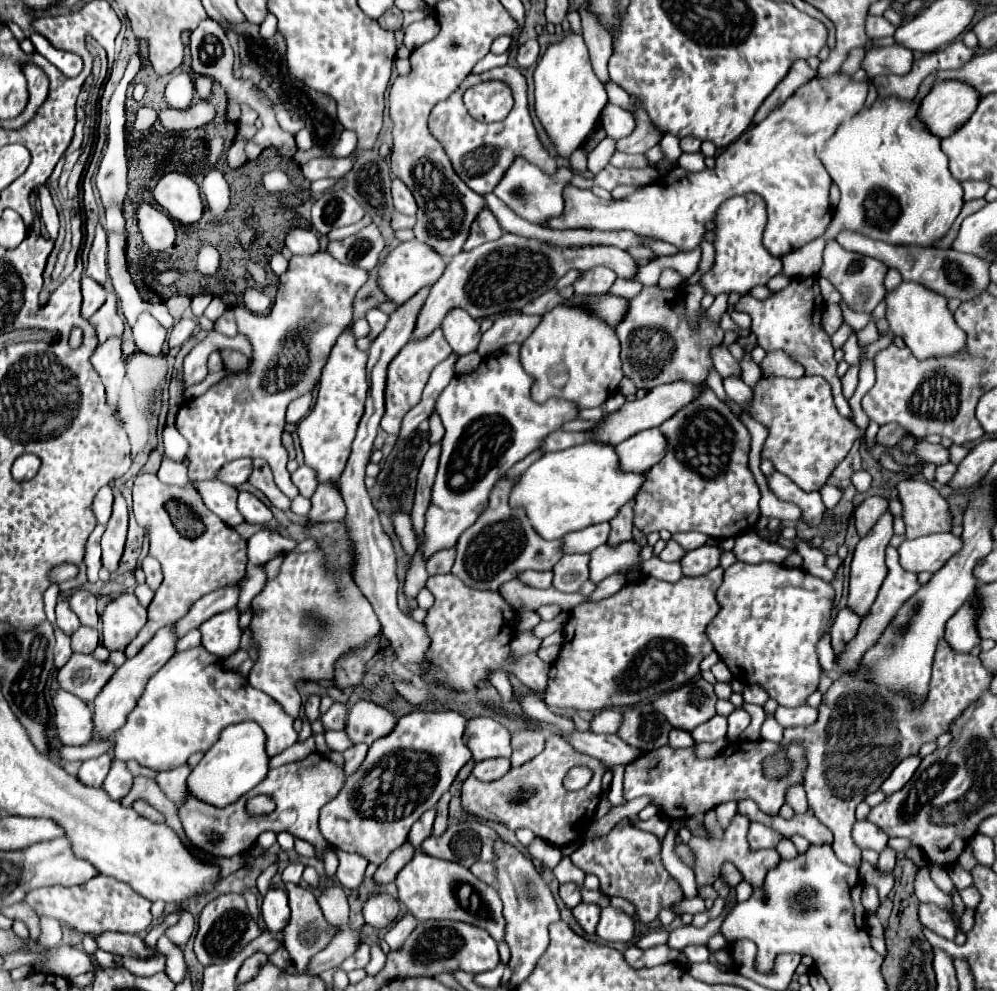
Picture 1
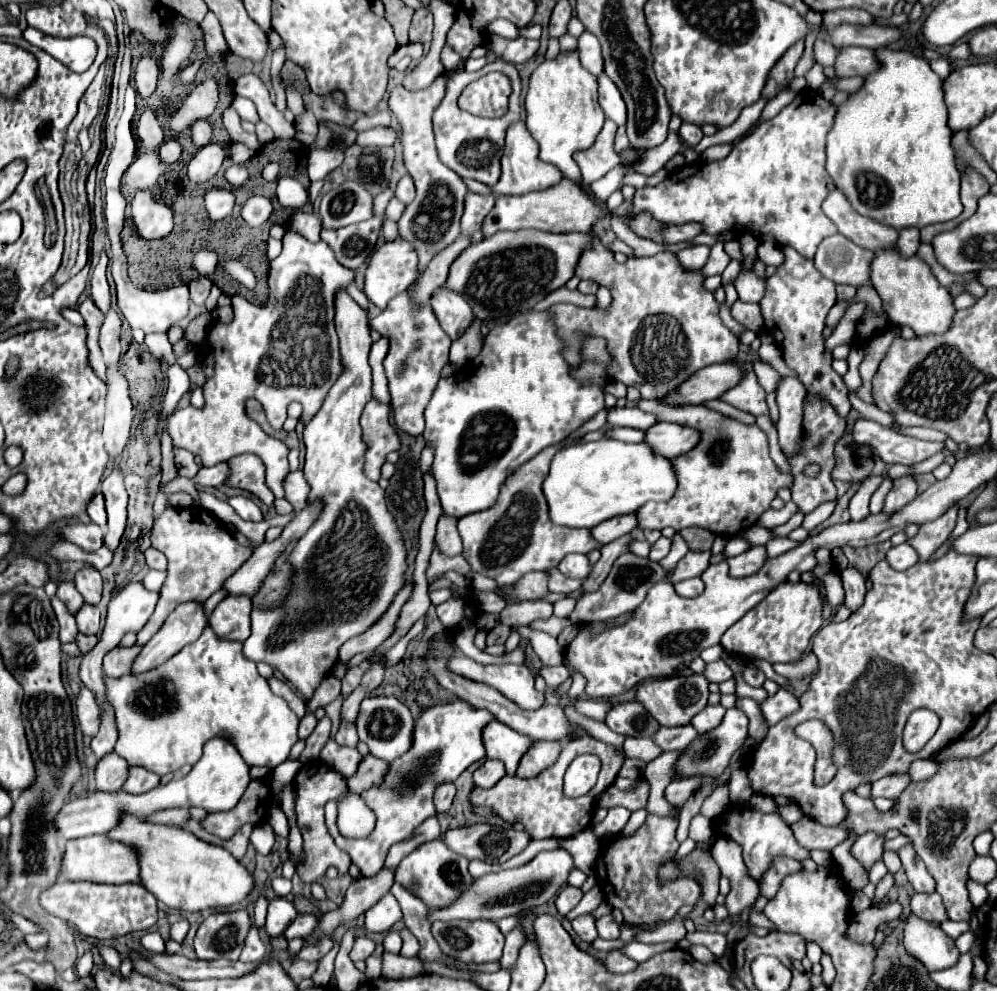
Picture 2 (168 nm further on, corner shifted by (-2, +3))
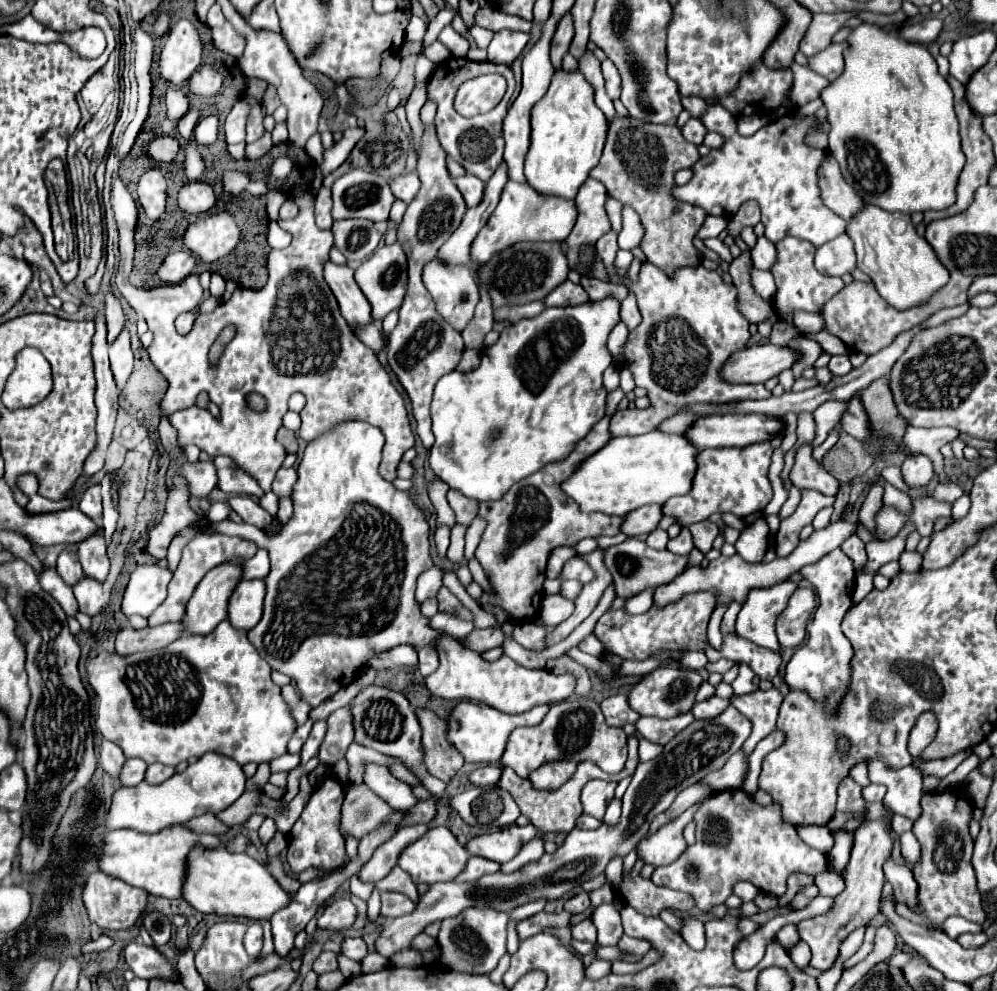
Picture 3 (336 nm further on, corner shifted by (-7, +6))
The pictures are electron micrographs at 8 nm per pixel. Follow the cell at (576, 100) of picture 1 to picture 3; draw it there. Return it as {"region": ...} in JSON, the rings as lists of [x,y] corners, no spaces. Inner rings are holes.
{"region":[[[556,71],[548,93],[532,109],[530,149],[524,159],[524,175],[532,189],[540,195],[554,195],[574,199],[580,185],[588,179],[590,171],[598,165],[608,119],[594,103],[594,87],[580,71]]]}

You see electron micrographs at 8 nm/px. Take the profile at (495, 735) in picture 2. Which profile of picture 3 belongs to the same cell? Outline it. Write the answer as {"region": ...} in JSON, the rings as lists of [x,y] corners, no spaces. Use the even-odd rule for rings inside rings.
{"region":[[[572,697],[552,703],[548,715],[540,725],[516,729],[502,755],[502,765],[514,769],[520,777],[528,779],[532,771],[548,761],[592,761],[606,773],[618,773],[626,763],[626,733],[620,727],[606,725],[600,705],[590,697]]]}

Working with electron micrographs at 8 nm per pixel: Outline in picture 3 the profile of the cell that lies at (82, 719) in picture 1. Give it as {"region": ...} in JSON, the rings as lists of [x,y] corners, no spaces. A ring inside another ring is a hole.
{"region":[[[222,621],[208,635],[184,635],[164,649],[132,653],[132,657],[102,651],[88,661],[86,671],[100,699],[98,731],[104,739],[116,743],[128,759],[138,757],[146,763],[176,767],[190,757],[202,757],[212,751],[232,757],[240,765],[248,761],[270,763],[286,753],[288,739],[296,729],[296,721],[288,705],[284,705],[280,687],[270,677],[270,665],[256,653],[254,645],[250,645],[246,631],[234,629],[230,621]]]}

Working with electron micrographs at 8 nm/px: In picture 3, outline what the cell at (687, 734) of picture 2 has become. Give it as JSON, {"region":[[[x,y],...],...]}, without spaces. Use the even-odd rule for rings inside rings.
{"region":[[[680,713],[680,717],[658,719],[658,717],[640,717],[636,721],[636,731],[652,743],[668,743],[678,731],[688,727],[694,721],[692,713]]]}

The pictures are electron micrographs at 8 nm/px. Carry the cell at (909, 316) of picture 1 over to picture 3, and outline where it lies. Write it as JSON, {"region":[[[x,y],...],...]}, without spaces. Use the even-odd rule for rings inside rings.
{"region":[[[864,205],[846,225],[846,233],[856,249],[856,267],[872,279],[878,293],[896,309],[910,309],[926,303],[928,297],[950,279],[928,241],[916,233],[910,215],[888,213],[876,205]]]}

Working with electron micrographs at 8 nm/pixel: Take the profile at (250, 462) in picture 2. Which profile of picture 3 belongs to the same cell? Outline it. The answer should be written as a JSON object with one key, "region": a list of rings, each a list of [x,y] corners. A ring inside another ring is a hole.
{"region":[[[216,457],[214,465],[218,469],[218,489],[224,493],[232,493],[232,495],[254,495],[254,497],[262,497],[262,489],[258,487],[258,483],[244,473],[242,469],[236,469],[234,461],[230,457]]]}

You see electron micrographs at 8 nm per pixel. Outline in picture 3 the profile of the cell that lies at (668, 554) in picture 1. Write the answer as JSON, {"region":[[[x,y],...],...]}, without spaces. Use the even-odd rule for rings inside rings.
{"region":[[[656,529],[648,535],[646,543],[652,547],[652,549],[666,549],[666,543],[668,543],[668,533],[664,529]]]}

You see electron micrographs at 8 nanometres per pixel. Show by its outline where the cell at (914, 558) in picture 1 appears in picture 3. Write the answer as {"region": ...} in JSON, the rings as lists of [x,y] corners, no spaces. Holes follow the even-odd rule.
{"region":[[[904,551],[900,557],[900,567],[906,573],[914,573],[916,569],[920,569],[920,553],[916,551]]]}

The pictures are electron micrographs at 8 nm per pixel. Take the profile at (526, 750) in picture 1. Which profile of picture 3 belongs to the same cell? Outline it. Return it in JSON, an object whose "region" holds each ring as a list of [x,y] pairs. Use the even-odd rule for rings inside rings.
{"region":[[[556,761],[556,763],[546,763],[540,769],[536,769],[530,775],[530,781],[534,783],[536,789],[558,789],[560,785],[564,785],[564,781],[568,781],[568,777],[572,777],[572,773],[576,771],[576,763],[574,761]]]}

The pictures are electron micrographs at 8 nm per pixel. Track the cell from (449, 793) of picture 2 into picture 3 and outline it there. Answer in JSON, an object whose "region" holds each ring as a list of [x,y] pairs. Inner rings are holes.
{"region":[[[426,707],[416,709],[416,715],[422,727],[424,763],[428,765],[428,773],[442,779],[444,783],[450,783],[464,759],[448,741],[448,721],[436,717],[436,713]]]}

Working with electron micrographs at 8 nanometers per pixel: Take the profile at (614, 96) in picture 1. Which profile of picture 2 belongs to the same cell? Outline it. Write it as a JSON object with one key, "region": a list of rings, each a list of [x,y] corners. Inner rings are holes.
{"region":[[[587,30],[579,36],[579,56],[581,56],[581,64],[591,74],[595,74],[595,76],[603,74],[603,56],[601,56],[599,40]]]}

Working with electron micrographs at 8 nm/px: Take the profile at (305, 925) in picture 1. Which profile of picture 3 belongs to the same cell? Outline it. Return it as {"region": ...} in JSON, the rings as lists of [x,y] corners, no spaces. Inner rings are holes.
{"region":[[[320,953],[318,959],[314,961],[314,971],[318,975],[322,973],[328,973],[328,971],[336,971],[338,969],[338,963],[336,963],[336,953]]]}

